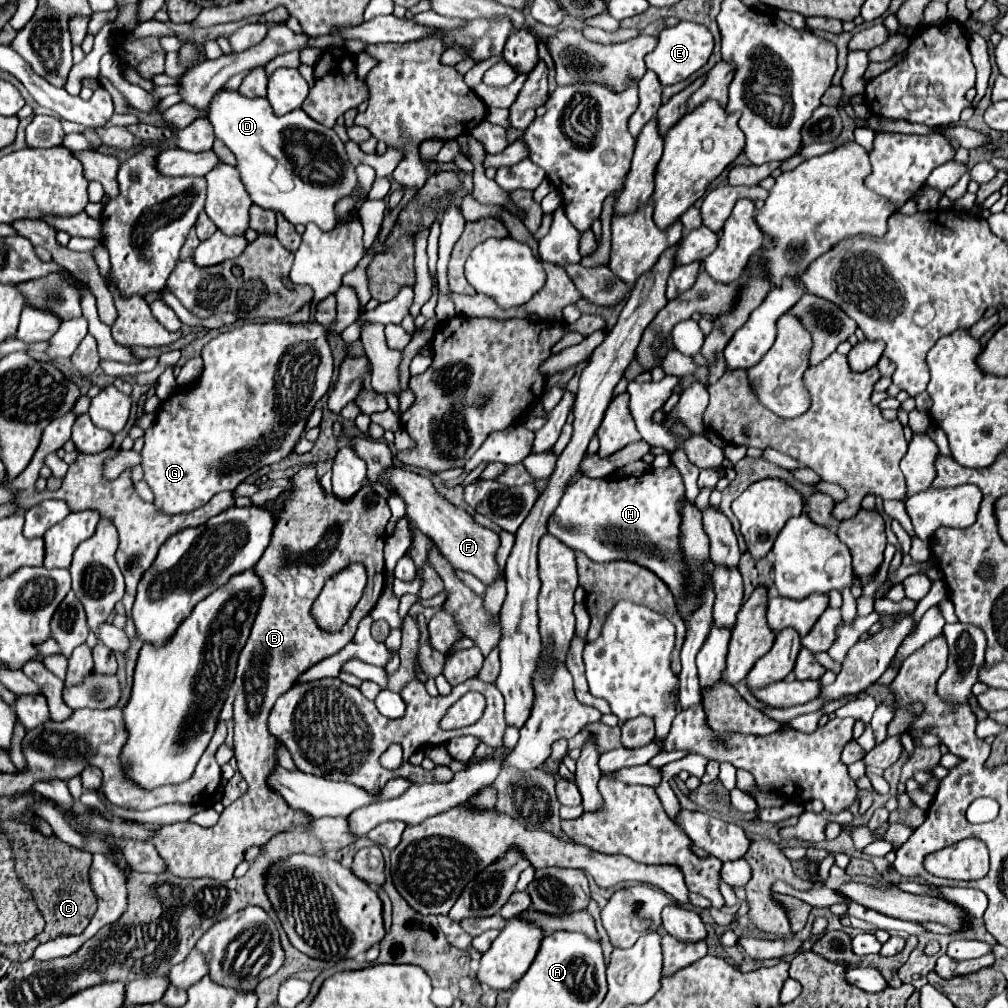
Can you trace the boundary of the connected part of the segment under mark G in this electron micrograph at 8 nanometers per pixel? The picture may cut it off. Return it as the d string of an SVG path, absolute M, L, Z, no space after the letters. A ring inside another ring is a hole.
M286 322L244 324L240 328L224 332L220 336L216 336L214 340L210 340L202 348L202 358L204 358L204 370L202 370L200 378L198 378L198 382L194 382L194 386L190 386L190 388L176 386L176 390L170 394L170 398L166 398L158 406L156 422L152 424L152 428L146 430L146 442L144 442L144 448L140 452L142 454L144 480L154 492L154 506L156 506L156 510L160 510L164 514L182 514L182 512L192 512L196 508L202 508L218 492L224 492L224 490L232 492L250 474L262 470L264 466L270 466L270 464L276 464L276 462L282 462L284 458L288 458L292 454L294 446L304 436L306 422L308 422L310 414L314 412L318 400L328 392L328 388L332 384L332 374L334 374L334 358L332 358L328 340L326 340L326 328L322 328L318 322L312 322L312 324L286 324Z

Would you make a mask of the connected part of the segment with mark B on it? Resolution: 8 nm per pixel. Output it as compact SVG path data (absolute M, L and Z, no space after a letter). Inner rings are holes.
M302 466L290 484L294 486L292 490L282 490L276 498L262 504L262 508L274 514L276 522L268 548L252 568L262 582L264 594L250 638L240 652L238 670L232 684L236 694L234 754L238 760L238 770L248 782L248 792L226 806L220 820L212 828L202 828L194 822L160 828L154 846L166 860L168 872L178 878L208 876L216 880L230 880L236 866L246 860L244 854L248 848L262 846L272 836L310 822L308 812L290 808L286 800L268 786L268 776L278 768L276 752L280 746L280 740L268 730L268 716L278 696L286 692L286 688L294 686L302 672L336 654L354 638L354 628L358 628L362 616L370 614L384 590L382 548L386 526L392 518L388 502L376 494L370 484L362 486L362 490L348 500L326 494L316 478L314 466ZM350 562L366 564L368 584L364 596L340 632L322 632L310 616L310 606L314 596L318 596L322 590L326 578Z

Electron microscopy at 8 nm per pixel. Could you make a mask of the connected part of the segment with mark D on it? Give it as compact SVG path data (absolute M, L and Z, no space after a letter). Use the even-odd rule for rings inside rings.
M220 88L218 92L214 92L208 118L214 126L216 138L224 142L236 156L236 170L240 172L240 180L246 186L254 204L274 212L282 212L292 224L314 222L322 230L330 230L336 224L334 204L342 196L352 194L352 190L356 188L356 176L354 166L348 162L344 142L336 136L332 128L314 122L310 116L306 116L302 108L292 110L284 116L276 116L268 98L248 98L240 94L240 90L228 88Z

